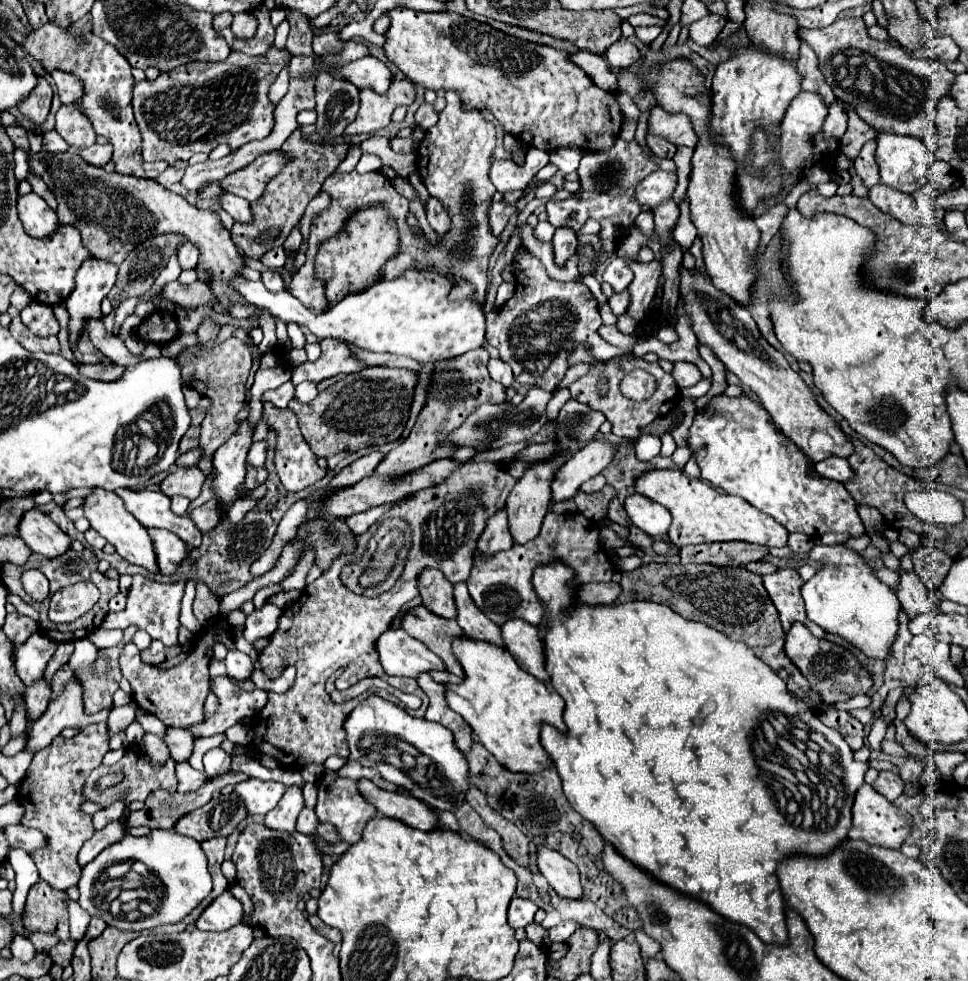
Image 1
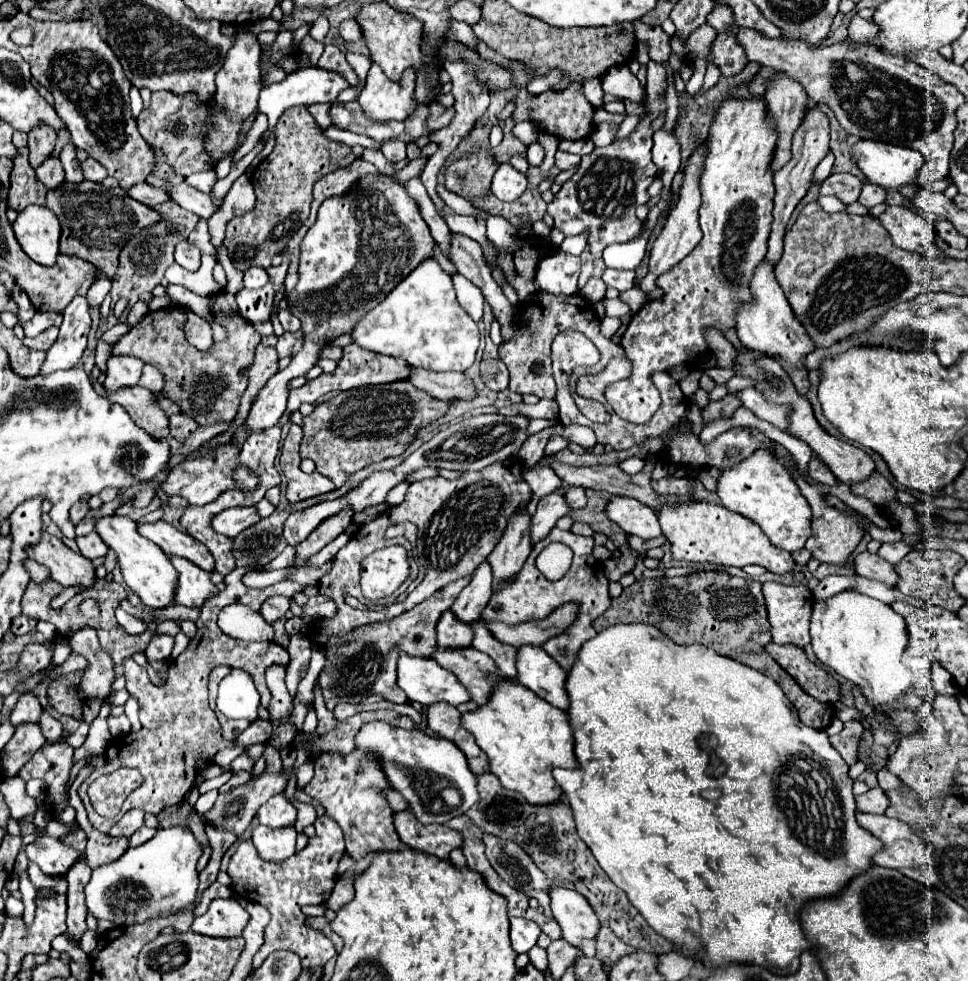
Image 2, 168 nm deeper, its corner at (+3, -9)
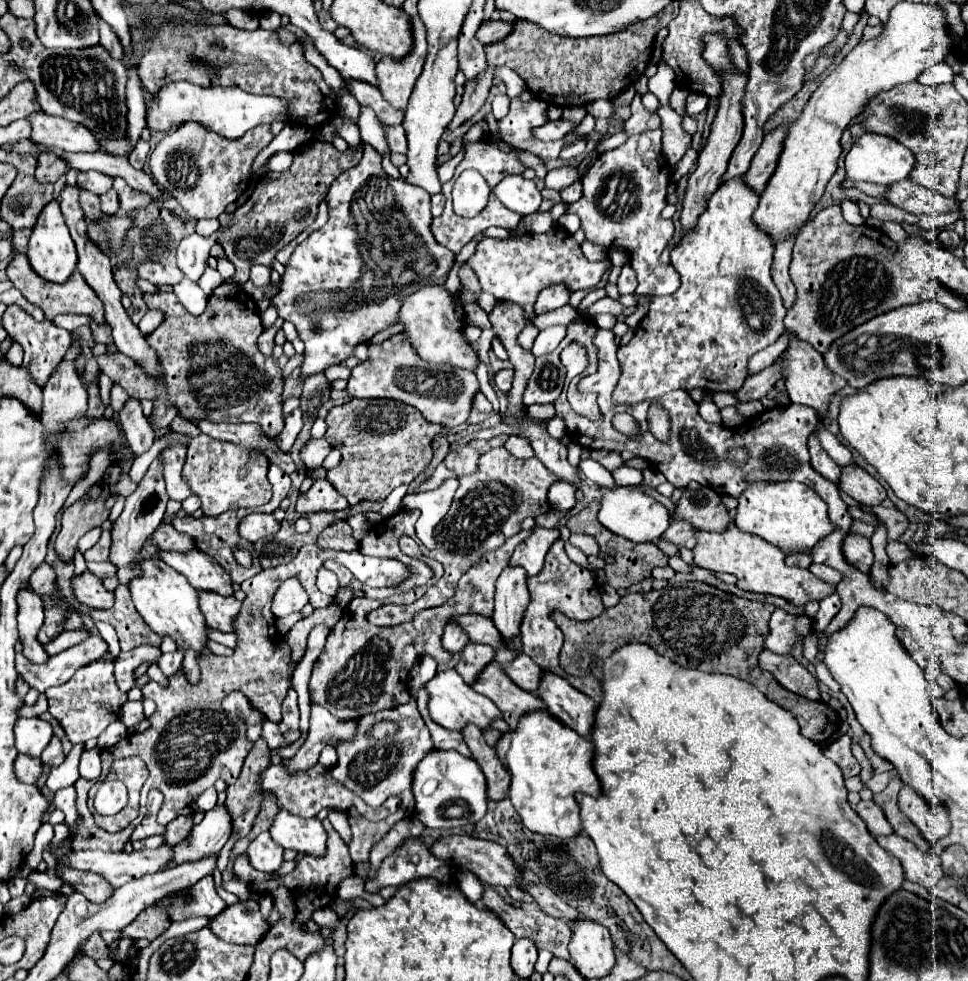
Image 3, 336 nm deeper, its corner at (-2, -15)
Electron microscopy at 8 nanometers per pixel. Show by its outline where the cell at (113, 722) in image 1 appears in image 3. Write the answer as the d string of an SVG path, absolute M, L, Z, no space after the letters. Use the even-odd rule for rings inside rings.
M58 871L58 875L62 877L64 883L74 887L78 893L82 893L92 903L106 901L114 891L114 887L110 887L110 883L98 873L90 873L90 871Z

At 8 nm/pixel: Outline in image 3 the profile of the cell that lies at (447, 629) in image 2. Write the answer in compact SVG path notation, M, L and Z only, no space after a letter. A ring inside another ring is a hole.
M468 641L466 647L460 651L460 661L454 669L462 675L462 679L468 685L472 685L474 677L478 677L482 667L486 663L490 663L494 659L494 655L496 655L496 651L490 645L480 645L480 643Z

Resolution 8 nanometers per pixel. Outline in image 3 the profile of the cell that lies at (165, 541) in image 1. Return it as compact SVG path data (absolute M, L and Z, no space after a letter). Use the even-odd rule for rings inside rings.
M198 591L200 611L208 627L220 631L232 631L232 619L240 611L240 601L234 597L224 597L214 591Z

